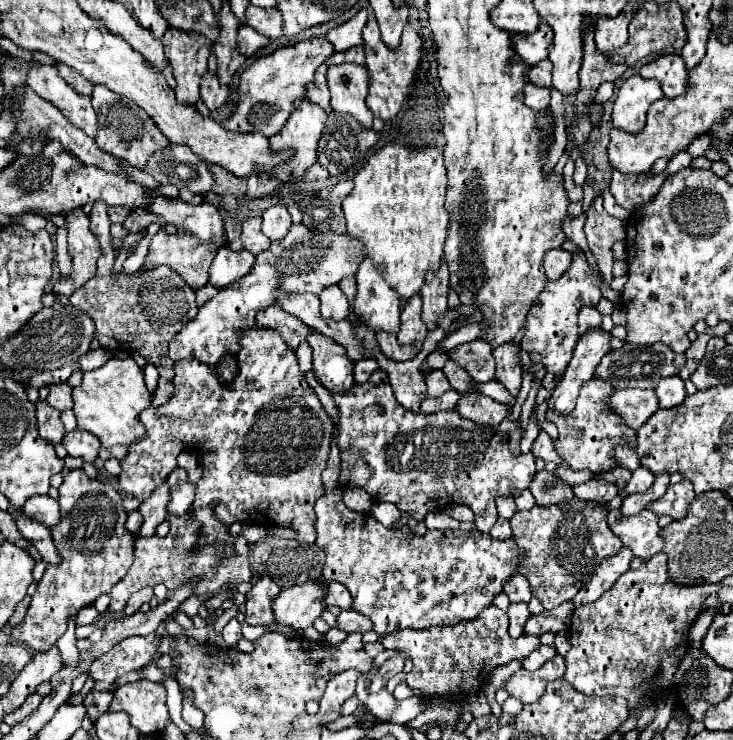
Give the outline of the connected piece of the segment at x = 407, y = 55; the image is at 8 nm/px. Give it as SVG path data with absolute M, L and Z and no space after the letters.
M369 15L369 21L363 31L363 39L365 39L363 49L367 55L365 67L371 75L367 107L373 111L375 117L381 117L383 121L387 121L399 113L405 99L411 95L411 89L415 87L415 79L419 73L419 65L421 65L421 37L417 35L417 31L411 25L407 25L403 31L403 37L401 37L401 45L397 49L389 49L381 41L381 33L379 33L379 25L375 21L375 15Z

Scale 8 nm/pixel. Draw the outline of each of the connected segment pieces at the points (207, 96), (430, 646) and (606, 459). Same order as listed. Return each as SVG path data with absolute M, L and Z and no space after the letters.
M207 73L207 77L203 77L203 83L201 83L201 99L211 111L217 111L229 101L229 87L219 85L217 77Z
M495 605L481 611L479 617L457 623L454 626L432 626L429 629L403 629L383 637L385 649L399 649L411 655L413 669L407 673L407 685L419 689L423 697L461 697L481 689L489 673L509 663L511 659L523 659L539 647L539 637L523 634L517 639L507 633L507 613Z
M593 377L593 379L583 383L583 387L579 391L579 397L577 397L577 405L575 405L571 415L563 415L563 413L557 413L557 411L547 411L545 413L545 419L555 423L557 429L559 429L559 443L555 445L557 453L575 471L577 469L589 469L593 473L613 471L617 467L615 447L623 445L631 451L637 449L637 431L631 429L629 425L625 425L623 417L617 415L609 407L609 399L611 399L613 391L615 391L615 387L611 385L611 381Z

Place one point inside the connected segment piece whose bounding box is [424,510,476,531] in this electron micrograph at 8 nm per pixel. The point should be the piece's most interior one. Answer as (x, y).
(436, 519)

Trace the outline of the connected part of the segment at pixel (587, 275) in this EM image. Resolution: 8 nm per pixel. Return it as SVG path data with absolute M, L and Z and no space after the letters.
M575 253L575 259L559 279L549 281L545 289L539 293L537 301L531 305L527 313L527 331L523 337L523 351L527 353L539 353L541 363L547 373L553 373L555 377L563 375L567 369L567 363L571 361L575 343L577 343L577 313L583 305L597 305L601 299L599 291L599 277L593 273L587 265L587 259L583 253Z

